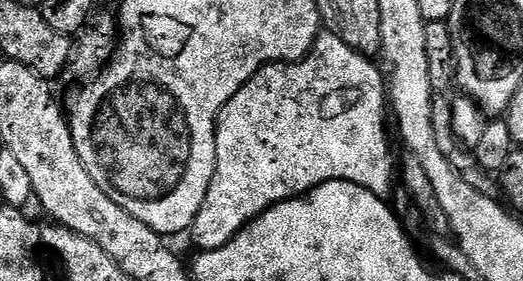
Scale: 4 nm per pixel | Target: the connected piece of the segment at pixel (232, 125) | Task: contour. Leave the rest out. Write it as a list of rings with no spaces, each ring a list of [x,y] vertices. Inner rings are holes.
[[[329,31],[319,32],[314,40],[314,46],[310,52],[300,61],[289,63],[275,63],[263,65],[232,99],[218,112],[218,126],[216,127],[216,171],[212,175],[212,183],[208,187],[208,195],[204,195],[204,203],[200,211],[194,216],[192,234],[199,250],[219,249],[227,245],[231,239],[243,229],[250,221],[255,221],[264,211],[268,211],[276,203],[291,201],[293,197],[300,197],[304,193],[311,193],[316,187],[320,187],[329,181],[347,181],[356,183],[368,191],[375,193],[377,197],[389,198],[390,188],[396,185],[396,161],[390,158],[390,145],[386,142],[386,113],[388,117],[388,85],[384,80],[384,73],[374,66],[371,58],[360,55],[344,39],[340,39],[335,33]]]

